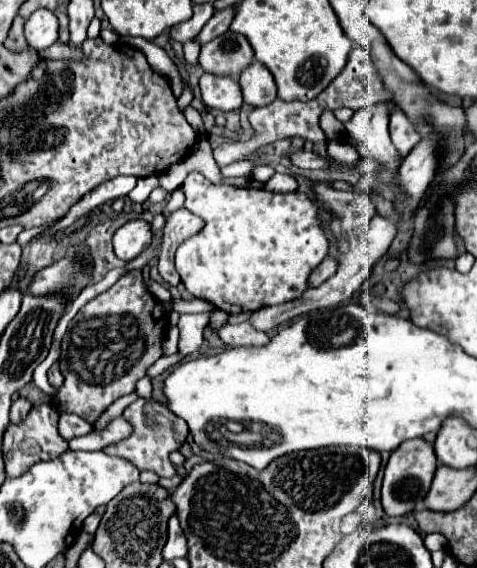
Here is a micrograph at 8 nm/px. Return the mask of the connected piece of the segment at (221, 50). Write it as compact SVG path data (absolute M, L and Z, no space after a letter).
M227 31L201 47L199 65L213 75L239 77L253 63L249 41L233 31Z

